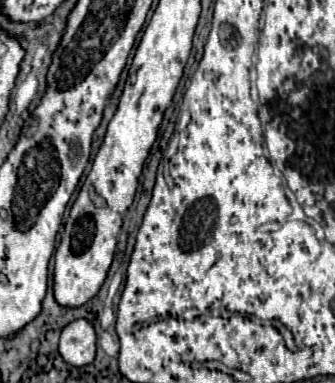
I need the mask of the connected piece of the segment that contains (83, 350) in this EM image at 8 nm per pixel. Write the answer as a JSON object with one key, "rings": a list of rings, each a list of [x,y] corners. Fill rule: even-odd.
{"rings":[[[74,320],[64,326],[60,334],[60,354],[72,366],[86,366],[94,360],[96,352],[96,332],[94,326],[86,320]]]}

